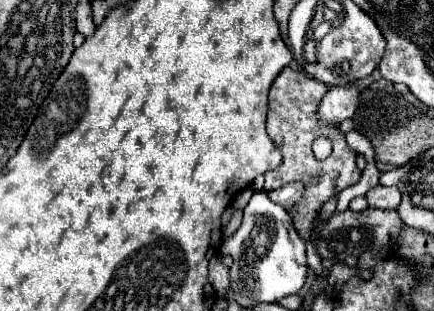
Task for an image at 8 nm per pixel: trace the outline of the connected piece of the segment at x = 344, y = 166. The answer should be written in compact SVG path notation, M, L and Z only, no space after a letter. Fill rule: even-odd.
M286 67L280 71L280 75L274 79L270 87L270 97L268 97L268 117L266 117L266 131L274 145L282 151L282 163L266 173L266 183L264 191L274 191L290 181L300 181L304 183L304 195L296 207L290 209L292 221L296 231L300 233L302 239L310 237L312 223L316 219L316 213L322 209L322 205L332 197L338 195L342 189L356 185L362 177L362 171L356 165L356 153L348 147L346 135L338 127L328 127L326 123L320 123L316 119L316 111L320 105L320 99L326 93L326 85L310 79L302 71L296 71L292 67ZM316 137L328 137L332 141L334 151L330 157L324 161L318 161L312 151L312 143Z

